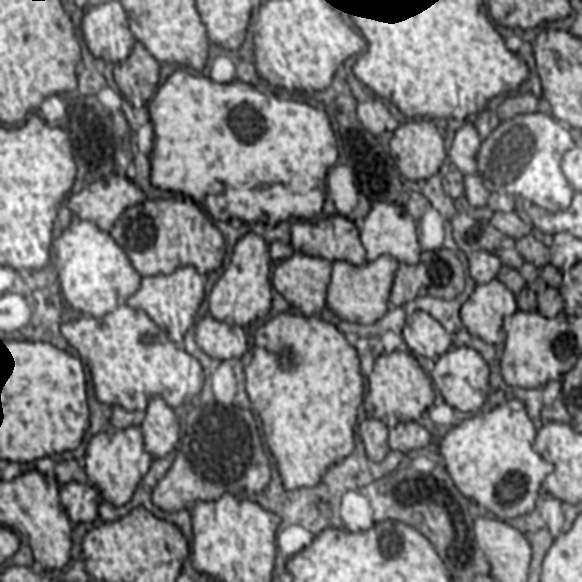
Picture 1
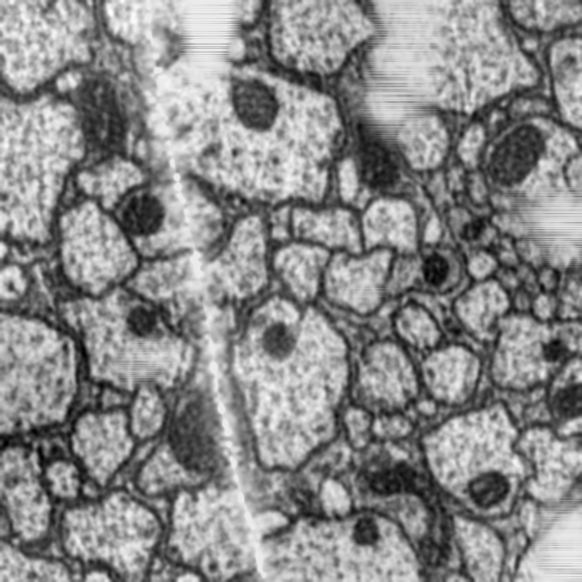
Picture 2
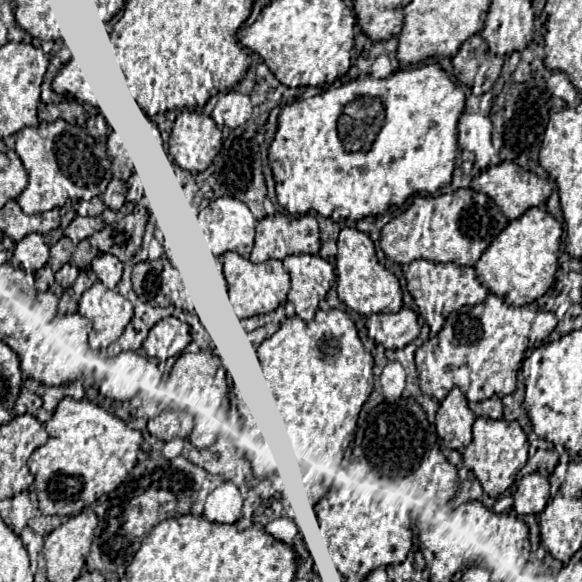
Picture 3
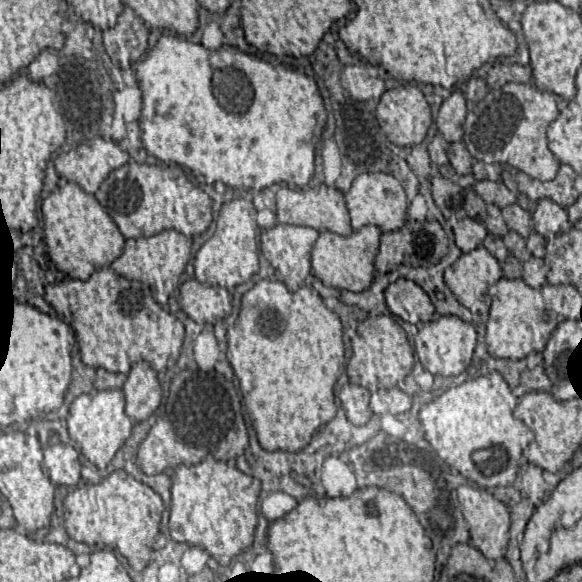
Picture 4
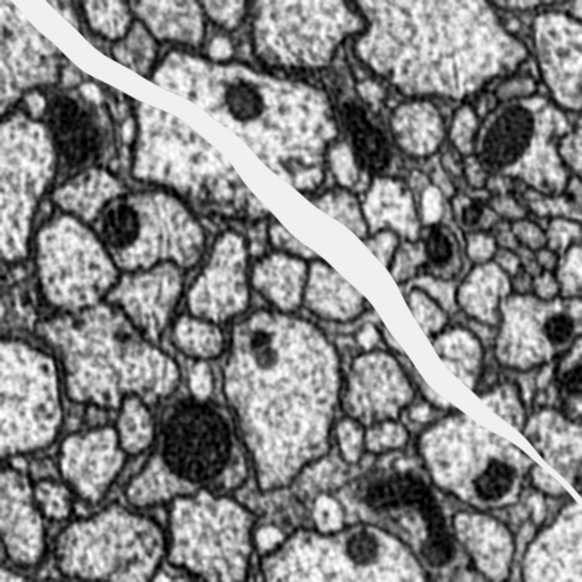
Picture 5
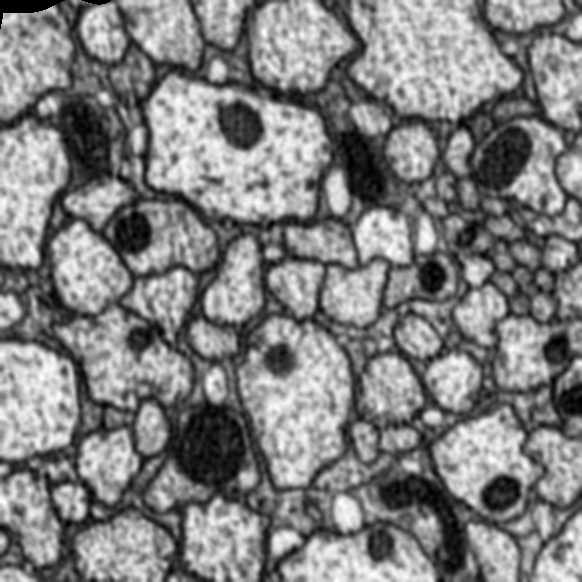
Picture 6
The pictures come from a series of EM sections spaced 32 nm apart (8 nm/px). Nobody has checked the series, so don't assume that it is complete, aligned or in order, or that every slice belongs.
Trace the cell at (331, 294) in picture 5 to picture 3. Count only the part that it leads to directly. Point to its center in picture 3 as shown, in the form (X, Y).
(252, 290)

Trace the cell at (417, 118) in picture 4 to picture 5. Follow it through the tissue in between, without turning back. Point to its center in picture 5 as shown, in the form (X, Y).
(418, 128)

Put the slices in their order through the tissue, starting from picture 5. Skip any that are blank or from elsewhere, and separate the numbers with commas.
5, 1, 6, 2, 4, 3

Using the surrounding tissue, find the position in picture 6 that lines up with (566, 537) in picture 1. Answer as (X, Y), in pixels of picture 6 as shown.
(556, 540)

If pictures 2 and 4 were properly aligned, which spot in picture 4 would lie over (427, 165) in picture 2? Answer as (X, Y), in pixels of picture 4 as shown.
(409, 138)

